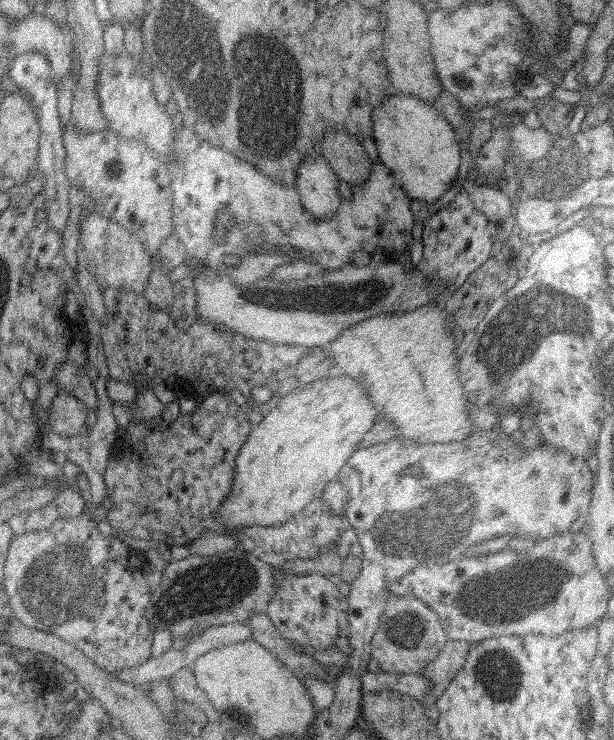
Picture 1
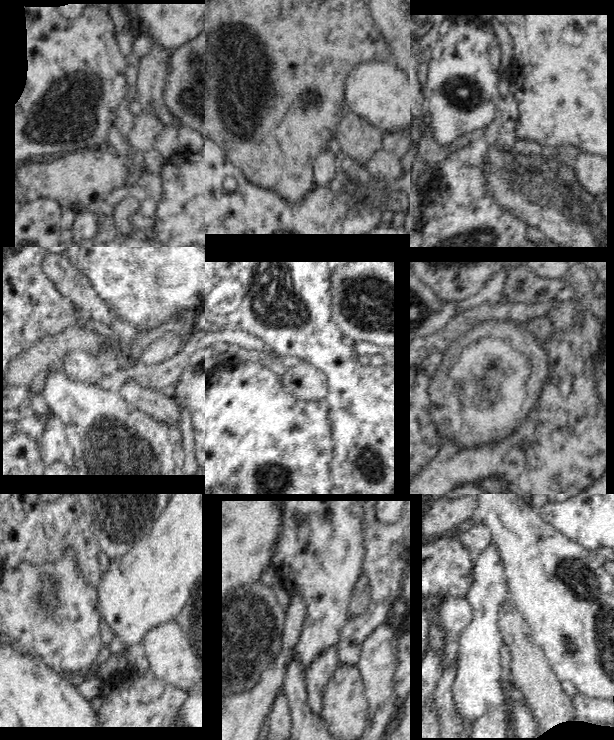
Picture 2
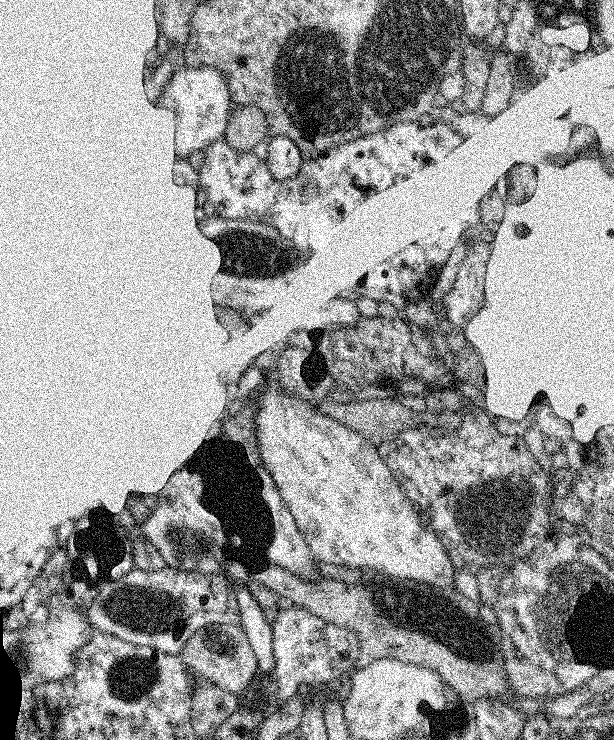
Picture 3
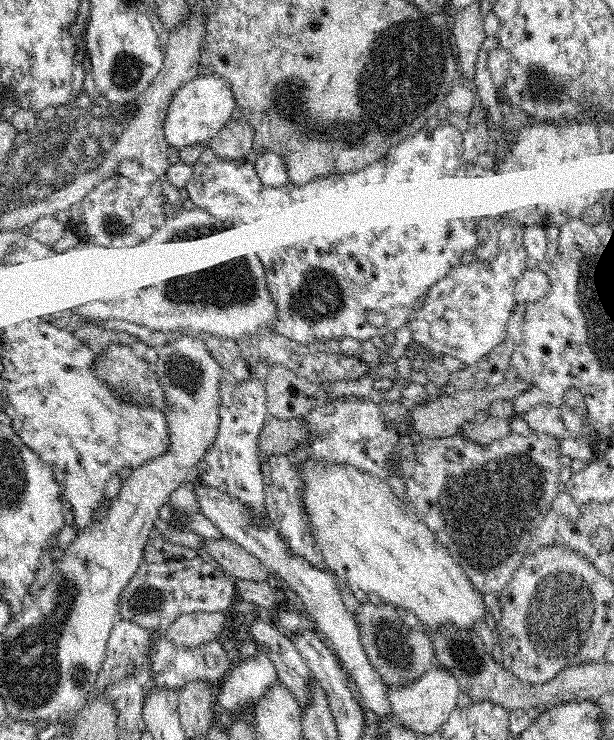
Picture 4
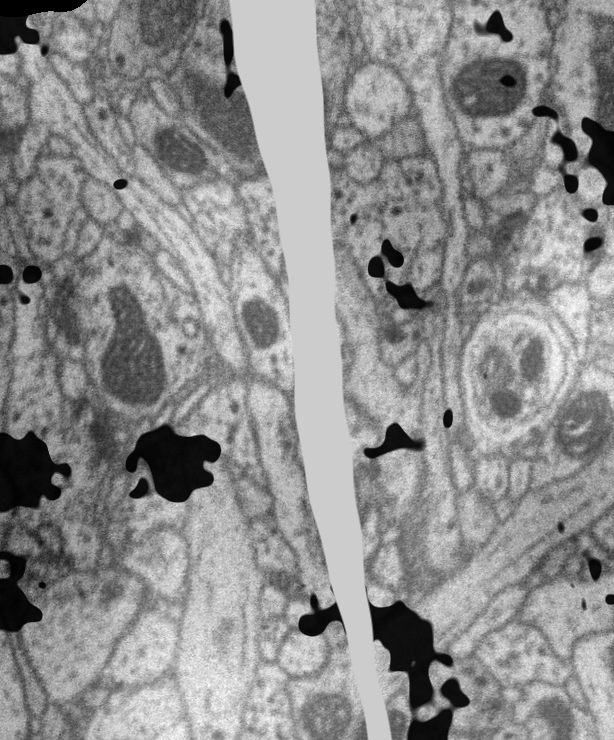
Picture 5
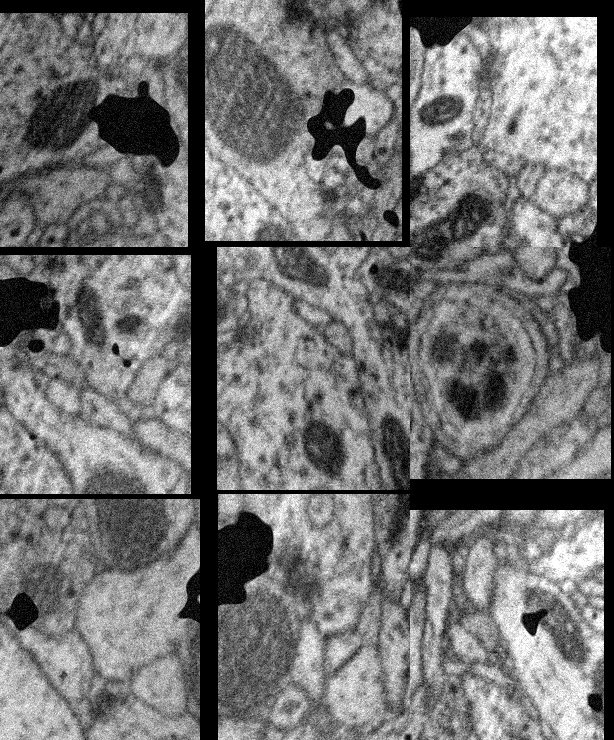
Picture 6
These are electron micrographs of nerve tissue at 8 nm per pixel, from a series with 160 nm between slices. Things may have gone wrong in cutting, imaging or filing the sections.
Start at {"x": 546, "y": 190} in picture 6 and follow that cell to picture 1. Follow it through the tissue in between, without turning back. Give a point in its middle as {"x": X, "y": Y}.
{"x": 599, "y": 142}

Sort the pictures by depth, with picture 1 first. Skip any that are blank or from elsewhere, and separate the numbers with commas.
1, 3, 4, 2, 6, 5

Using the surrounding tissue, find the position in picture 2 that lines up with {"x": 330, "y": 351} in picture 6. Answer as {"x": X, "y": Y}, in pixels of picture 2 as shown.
{"x": 304, "y": 391}

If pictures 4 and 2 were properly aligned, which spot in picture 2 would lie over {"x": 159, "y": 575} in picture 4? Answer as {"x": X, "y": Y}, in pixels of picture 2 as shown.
{"x": 478, "y": 564}

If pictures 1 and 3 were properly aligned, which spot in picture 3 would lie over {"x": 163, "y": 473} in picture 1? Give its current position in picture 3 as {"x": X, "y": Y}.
{"x": 460, "y": 480}

